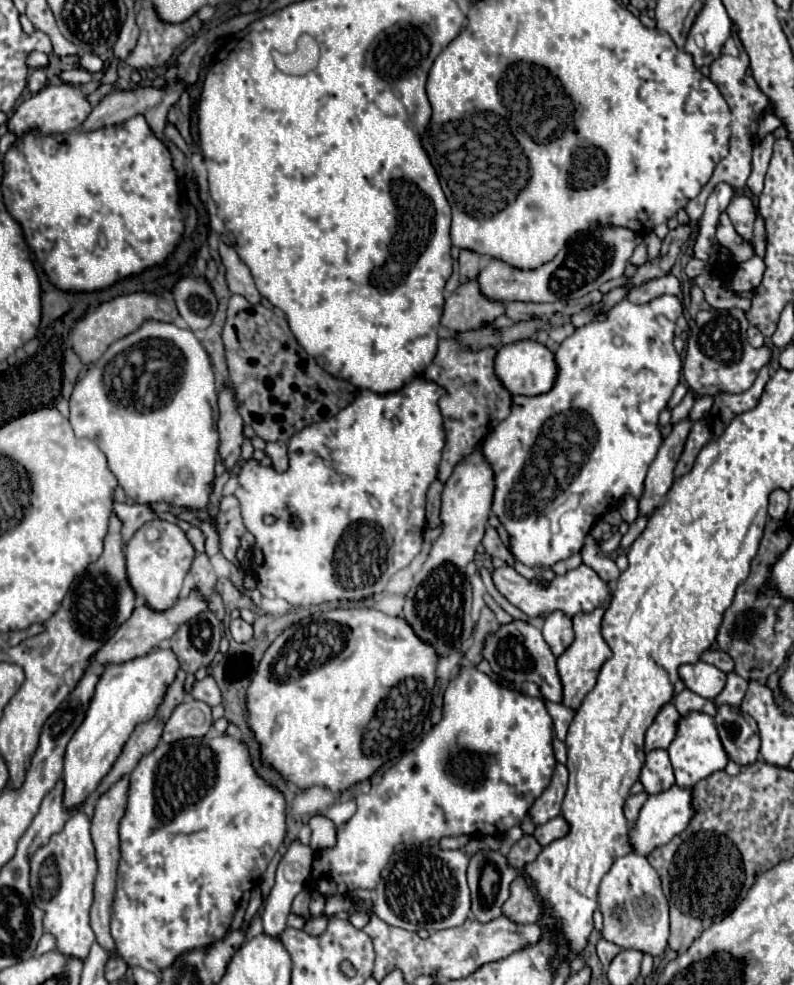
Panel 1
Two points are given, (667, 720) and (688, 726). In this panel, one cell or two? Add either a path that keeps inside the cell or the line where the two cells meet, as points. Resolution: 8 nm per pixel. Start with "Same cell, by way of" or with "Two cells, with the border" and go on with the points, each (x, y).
Two cells, with the border (666, 748), (669, 748), (669, 745), (671, 745), (671, 743), (675, 740), (676, 732), (678, 731), (678, 724), (682, 718)

